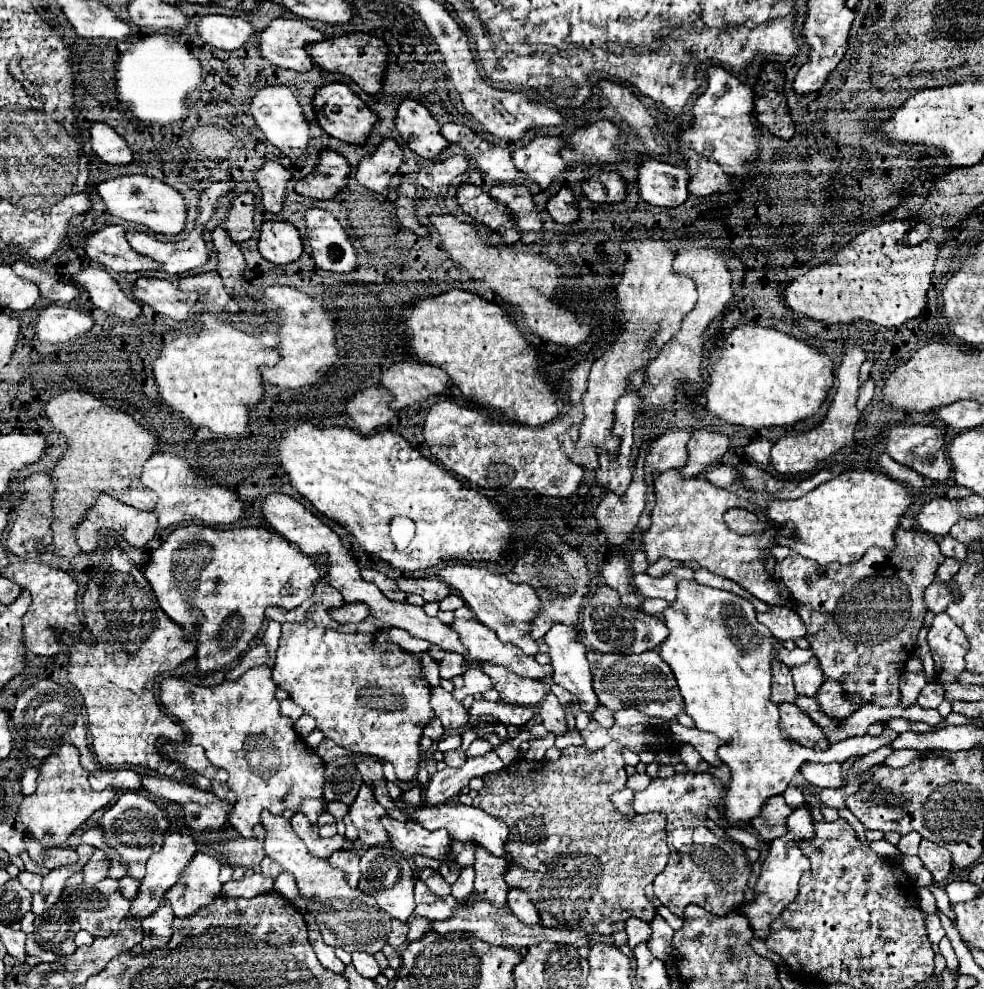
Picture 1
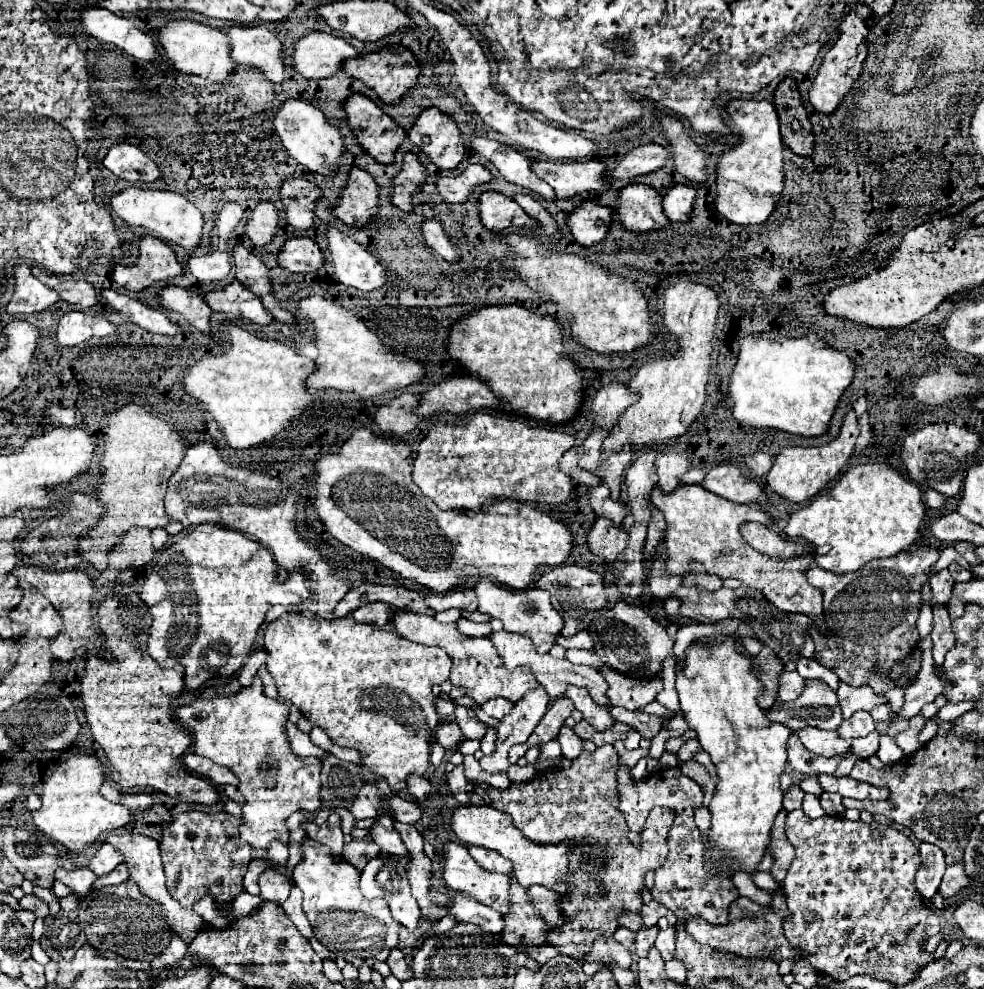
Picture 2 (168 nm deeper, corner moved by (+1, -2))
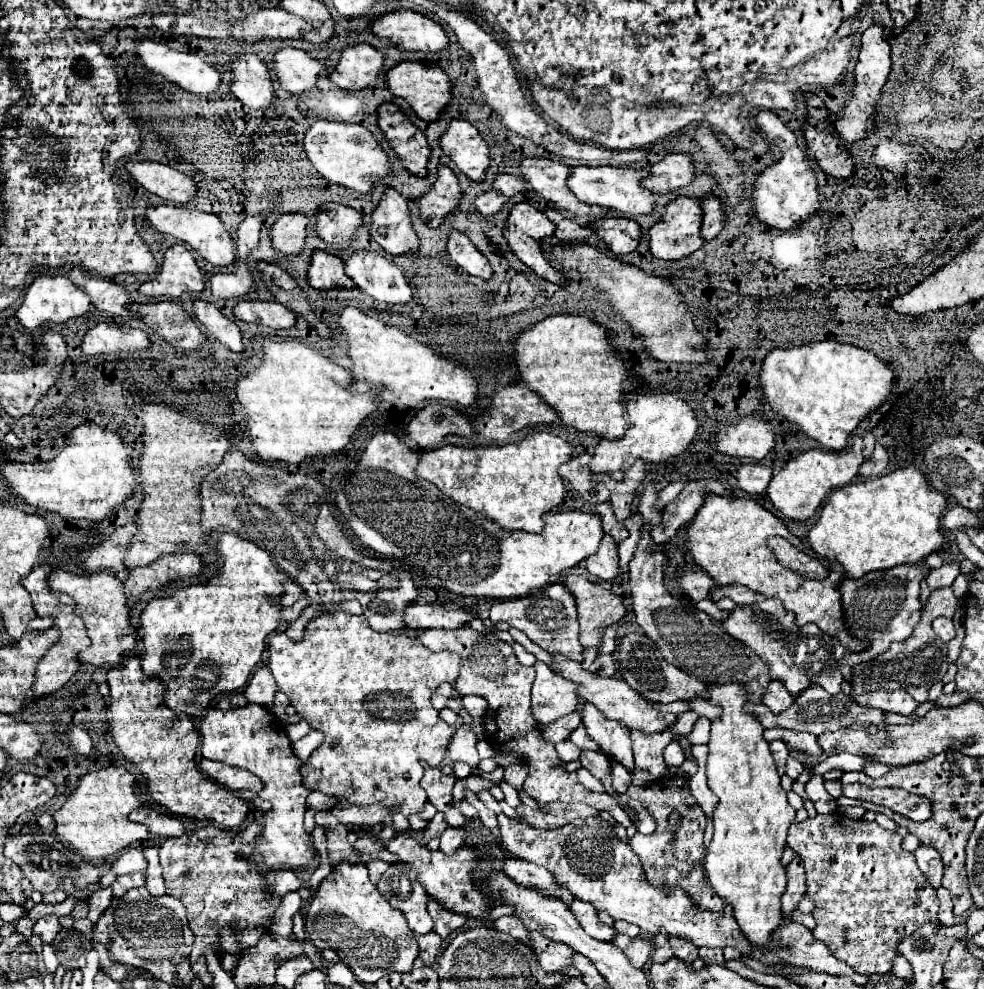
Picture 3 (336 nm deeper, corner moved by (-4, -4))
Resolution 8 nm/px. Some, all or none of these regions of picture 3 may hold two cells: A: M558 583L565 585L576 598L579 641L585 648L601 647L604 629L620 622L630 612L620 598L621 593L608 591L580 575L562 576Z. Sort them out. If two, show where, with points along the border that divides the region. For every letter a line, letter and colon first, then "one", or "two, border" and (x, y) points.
A: one

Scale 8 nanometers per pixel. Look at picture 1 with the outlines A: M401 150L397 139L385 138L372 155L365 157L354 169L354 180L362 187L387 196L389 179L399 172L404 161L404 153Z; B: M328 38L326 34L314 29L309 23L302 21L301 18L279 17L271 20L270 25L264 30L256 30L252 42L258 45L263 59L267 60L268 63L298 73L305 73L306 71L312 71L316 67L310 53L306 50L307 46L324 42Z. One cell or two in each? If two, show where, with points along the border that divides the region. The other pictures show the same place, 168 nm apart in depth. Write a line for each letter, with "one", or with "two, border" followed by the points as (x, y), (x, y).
A: one
B: one

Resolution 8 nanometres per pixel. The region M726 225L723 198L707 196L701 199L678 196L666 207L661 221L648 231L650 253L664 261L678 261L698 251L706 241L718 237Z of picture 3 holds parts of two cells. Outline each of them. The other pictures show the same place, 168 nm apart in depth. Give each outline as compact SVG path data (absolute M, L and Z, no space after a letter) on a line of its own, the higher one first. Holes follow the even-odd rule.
M678 196L666 207L666 212L661 221L658 221L648 231L647 242L650 253L664 261L678 261L698 251L706 240L701 235L704 212L700 199Z
M707 196L700 199L704 212L701 235L706 241L718 237L726 225L726 212L723 198Z

